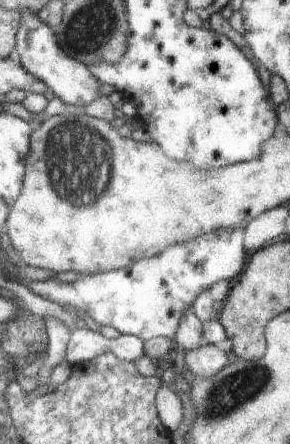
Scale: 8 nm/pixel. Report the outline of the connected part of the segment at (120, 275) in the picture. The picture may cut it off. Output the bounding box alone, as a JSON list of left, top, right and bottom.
[24,229,245,342]

